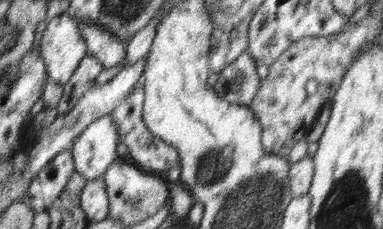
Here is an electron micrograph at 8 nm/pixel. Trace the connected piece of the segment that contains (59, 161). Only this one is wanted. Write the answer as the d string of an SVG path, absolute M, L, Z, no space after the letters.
M64 149L52 158L30 182L28 194L34 213L47 211L64 191L69 177L75 172L72 150Z

